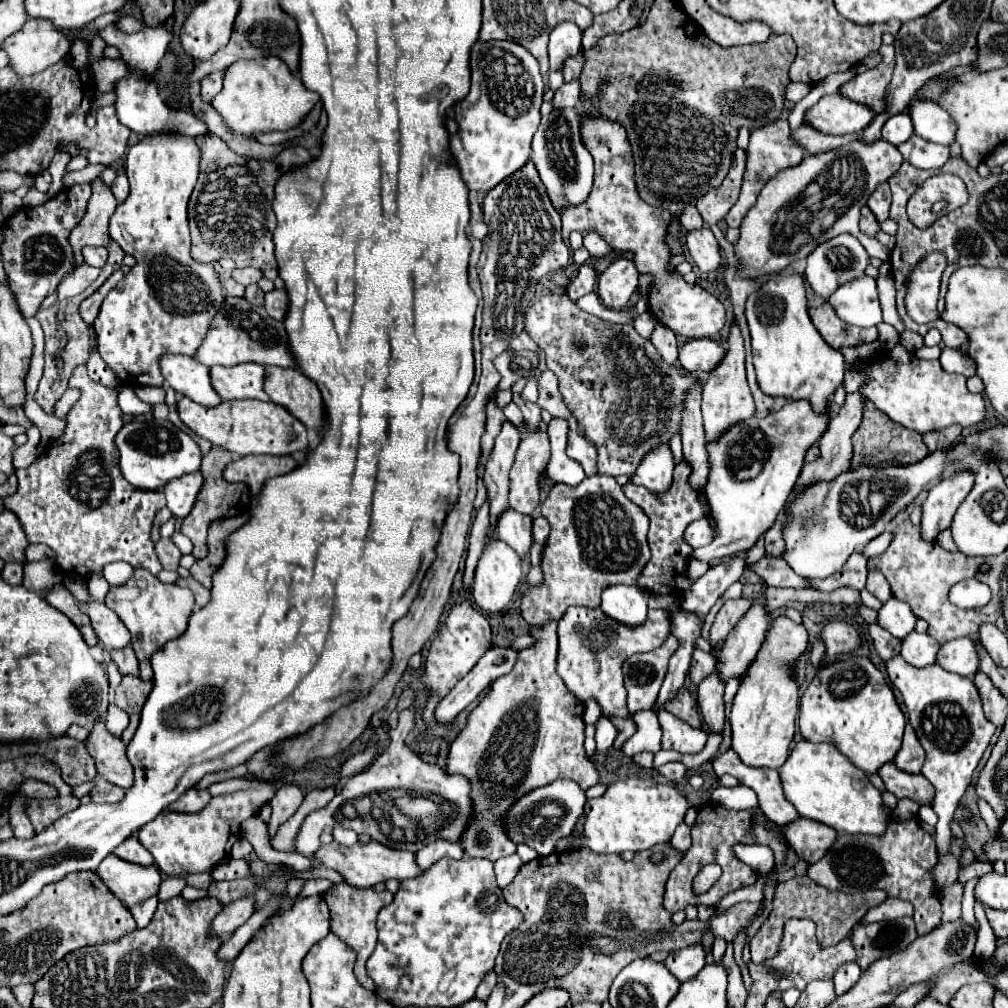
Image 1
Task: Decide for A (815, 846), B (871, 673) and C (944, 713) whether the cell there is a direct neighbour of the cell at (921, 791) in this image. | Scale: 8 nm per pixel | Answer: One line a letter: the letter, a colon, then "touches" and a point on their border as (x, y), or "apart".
A: apart
B: touches (882, 765)
C: touches (931, 784)

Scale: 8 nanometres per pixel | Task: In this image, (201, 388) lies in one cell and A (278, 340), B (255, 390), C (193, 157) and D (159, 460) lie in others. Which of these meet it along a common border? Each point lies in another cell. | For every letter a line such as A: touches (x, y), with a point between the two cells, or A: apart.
A: touches (200, 362)
B: touches (212, 386)
C: touches (167, 354)
D: apart

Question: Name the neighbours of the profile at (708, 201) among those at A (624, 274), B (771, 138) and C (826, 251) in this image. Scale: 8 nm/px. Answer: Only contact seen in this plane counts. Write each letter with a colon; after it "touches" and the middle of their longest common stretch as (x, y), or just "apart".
A: apart
B: touches (740, 186)
C: apart

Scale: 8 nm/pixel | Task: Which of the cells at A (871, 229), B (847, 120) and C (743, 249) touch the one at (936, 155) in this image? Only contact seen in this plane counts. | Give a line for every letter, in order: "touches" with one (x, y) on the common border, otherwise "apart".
A: apart
B: apart
C: touches (900, 153)

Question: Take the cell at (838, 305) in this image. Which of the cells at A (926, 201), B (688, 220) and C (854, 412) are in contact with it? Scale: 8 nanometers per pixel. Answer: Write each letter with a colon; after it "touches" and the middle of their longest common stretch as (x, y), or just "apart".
A: apart
B: apart
C: apart

